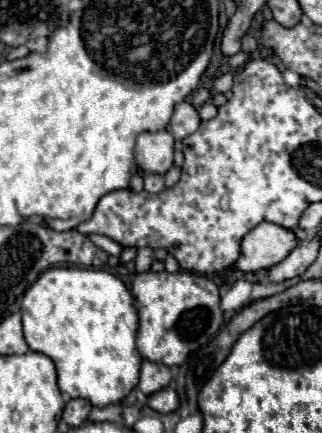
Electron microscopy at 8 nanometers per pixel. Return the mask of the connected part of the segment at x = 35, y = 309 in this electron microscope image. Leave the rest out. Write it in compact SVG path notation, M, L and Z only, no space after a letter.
M49 268L23 294L21 314L27 346L53 360L57 384L65 396L91 400L93 406L107 406L123 400L139 382L139 364L143 360L135 348L139 320L135 320L131 292L113 274L93 268Z

